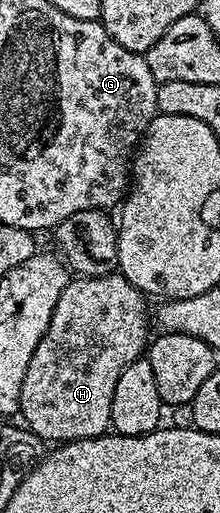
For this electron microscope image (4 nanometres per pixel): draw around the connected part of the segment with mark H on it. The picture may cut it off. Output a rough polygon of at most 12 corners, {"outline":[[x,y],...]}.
{"outline":[[120,274],[70,279],[23,377],[46,442],[110,431],[151,340]]}

